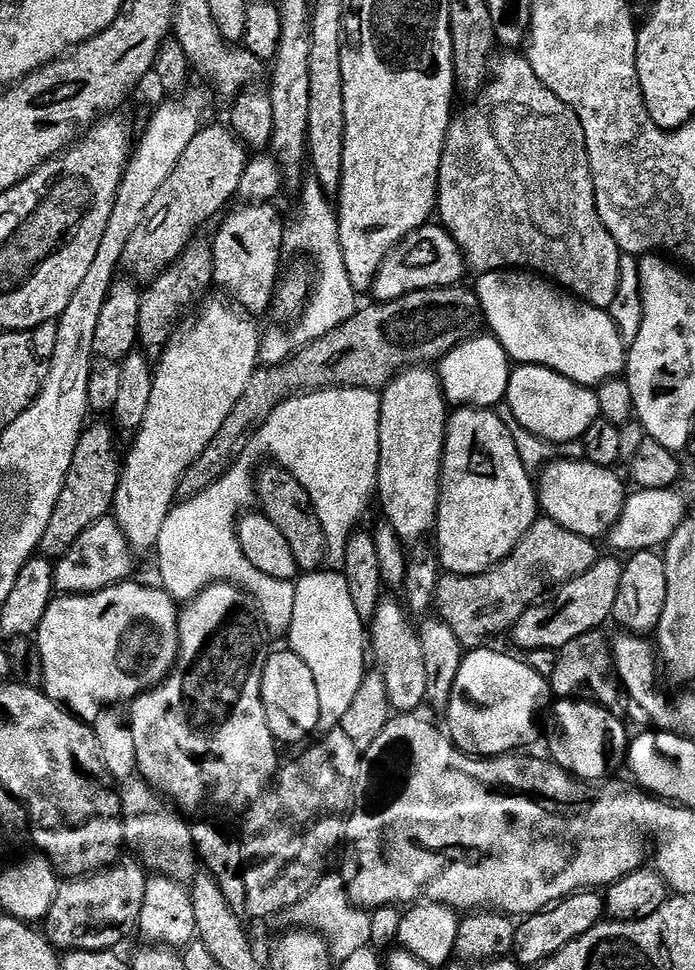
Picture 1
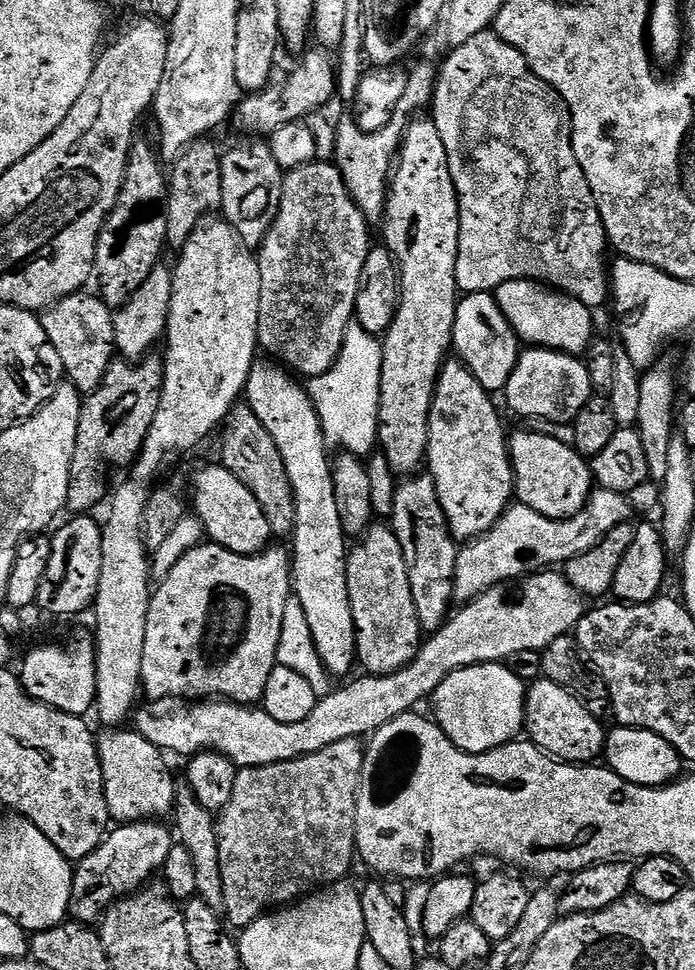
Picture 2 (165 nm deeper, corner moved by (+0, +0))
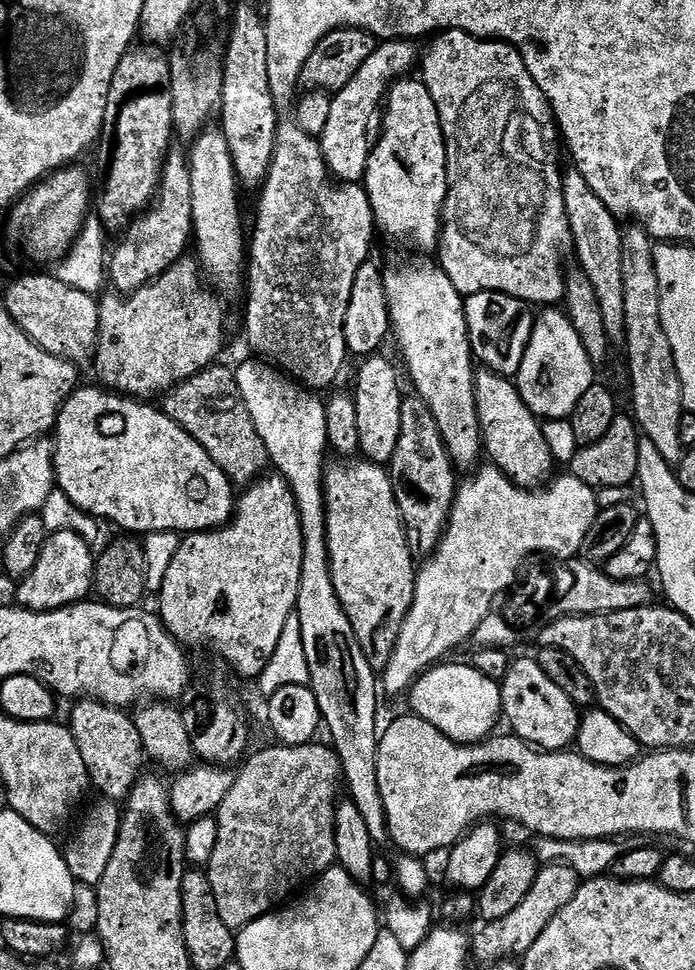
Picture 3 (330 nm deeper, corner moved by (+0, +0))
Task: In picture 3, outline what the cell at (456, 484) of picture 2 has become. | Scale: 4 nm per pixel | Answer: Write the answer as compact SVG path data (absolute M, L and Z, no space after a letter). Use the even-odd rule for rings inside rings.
M416 254L412 264L383 269L388 322L391 335L396 336L400 356L408 367L415 395L421 396L438 422L453 465L463 470L482 456L480 423L474 402L474 382L477 367L474 365L472 343L468 337L468 323L464 313L465 297L454 290L454 282L446 278L439 263L428 261L424 254Z

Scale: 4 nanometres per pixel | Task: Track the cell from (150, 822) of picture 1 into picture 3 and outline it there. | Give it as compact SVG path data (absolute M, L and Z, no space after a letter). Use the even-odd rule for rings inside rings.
M91 698L73 704L76 705L72 708L70 727L74 742L78 742L78 750L82 753L82 762L86 762L91 787L95 791L97 788L101 797L117 802L127 801L146 765L142 738L136 729L135 719L127 711Z

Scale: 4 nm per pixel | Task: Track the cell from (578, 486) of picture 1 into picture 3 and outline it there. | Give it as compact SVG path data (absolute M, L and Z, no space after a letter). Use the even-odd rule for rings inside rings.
M487 370L477 371L474 382L474 402L478 410L478 422L480 423L480 439L483 451L489 456L491 463L503 474L509 476L513 484L519 488L538 488L548 483L552 472L552 448L540 429L541 421L526 406L526 402L520 396L520 390L507 376L497 376L496 373Z

